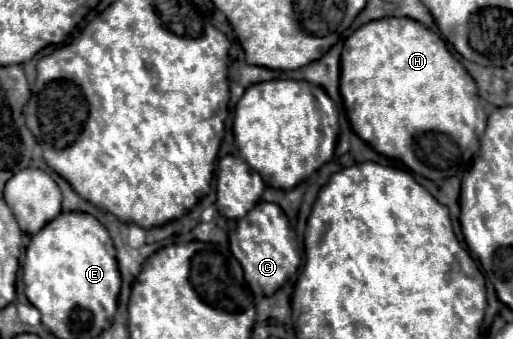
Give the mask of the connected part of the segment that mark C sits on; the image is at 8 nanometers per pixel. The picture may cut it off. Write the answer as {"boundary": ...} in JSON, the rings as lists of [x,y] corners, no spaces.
{"boundary":[[[259,202],[245,218],[241,218],[229,236],[229,243],[232,254],[243,266],[251,292],[257,296],[271,296],[277,292],[297,272],[302,262],[287,216],[271,202]]]}

